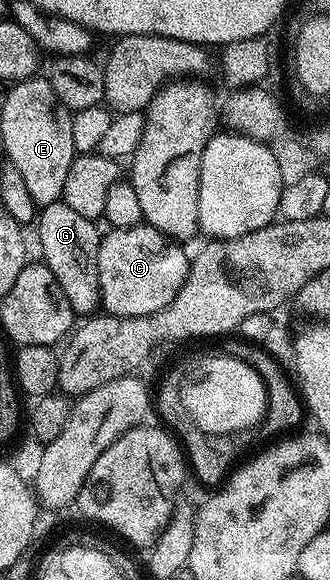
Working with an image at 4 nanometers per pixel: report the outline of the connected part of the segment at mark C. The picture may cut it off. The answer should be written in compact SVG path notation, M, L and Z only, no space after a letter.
M145 222L130 229L111 228L101 238L98 249L98 285L103 310L129 319L152 315L168 307L188 276L190 255L180 247L183 246L179 242L170 241L167 235Z

